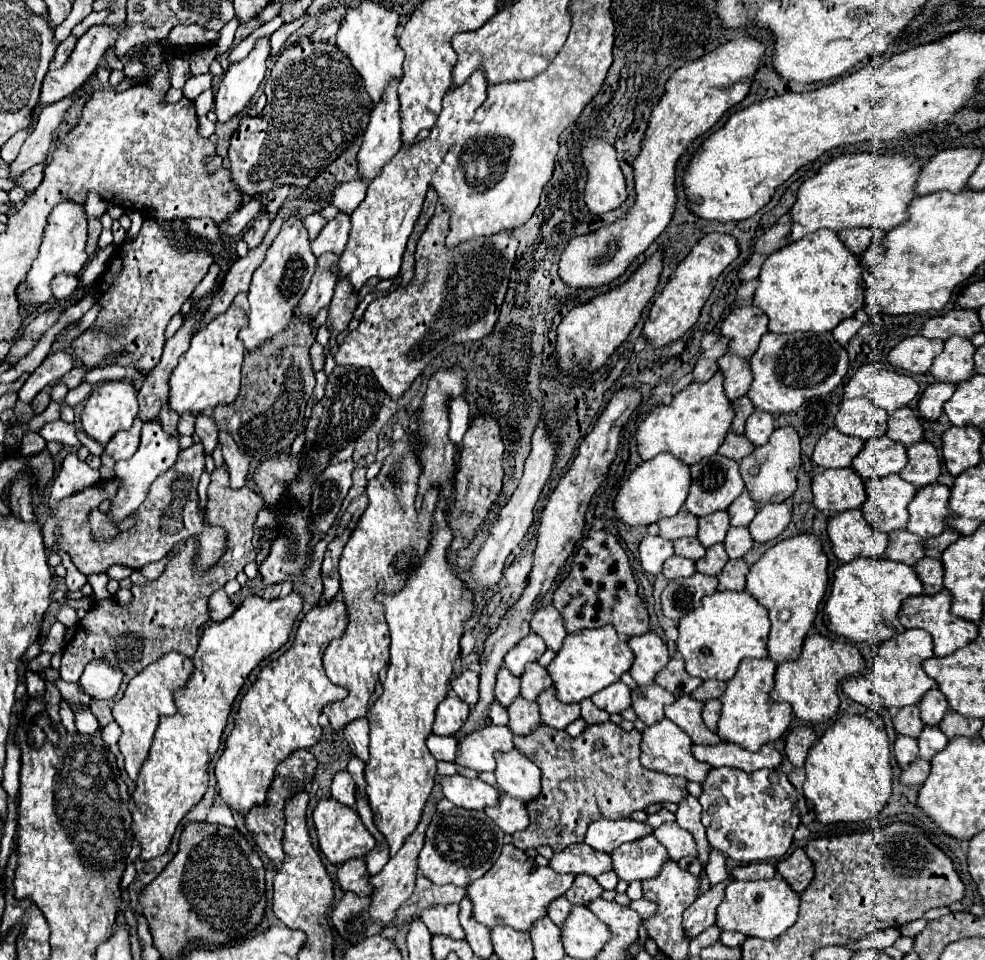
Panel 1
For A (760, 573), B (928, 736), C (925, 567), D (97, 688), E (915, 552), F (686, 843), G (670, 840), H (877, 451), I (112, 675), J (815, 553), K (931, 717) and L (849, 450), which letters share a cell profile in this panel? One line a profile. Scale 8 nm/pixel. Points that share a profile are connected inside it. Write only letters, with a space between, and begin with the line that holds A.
A J
B
C
D I
E
F G
H
K
L

